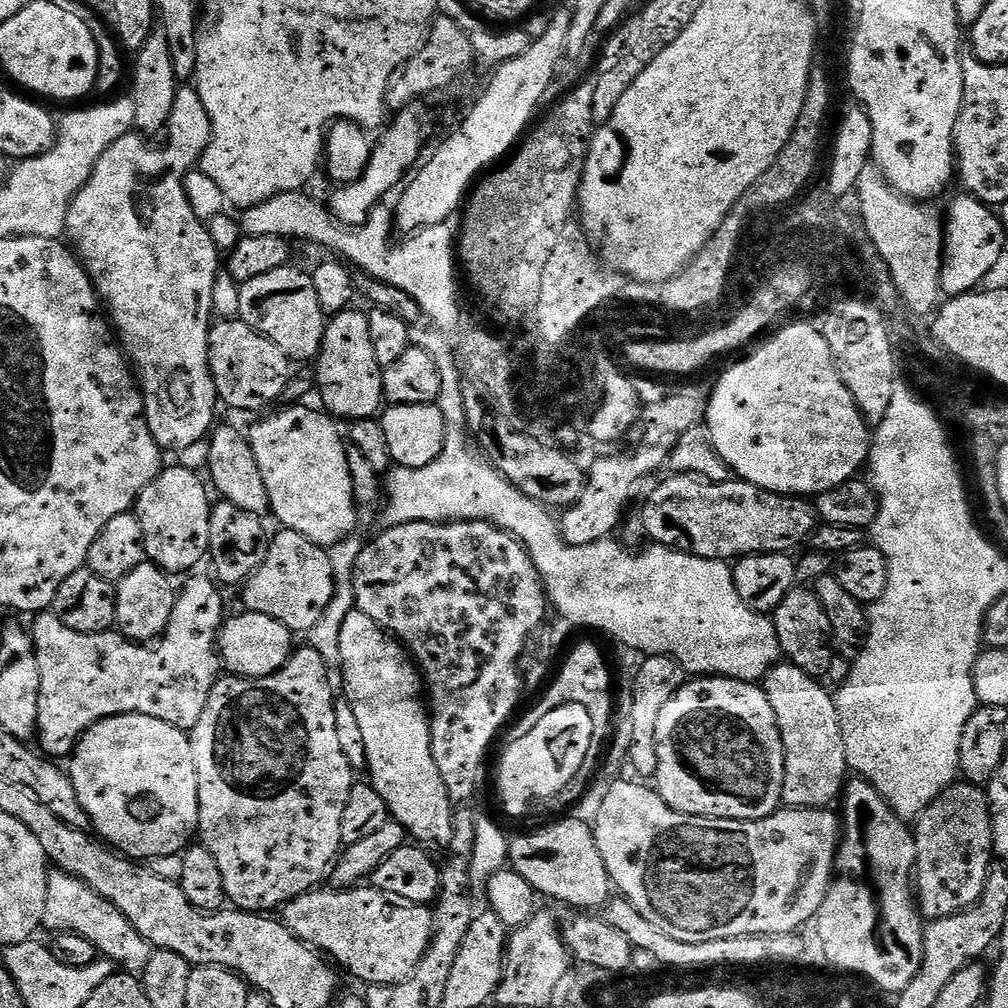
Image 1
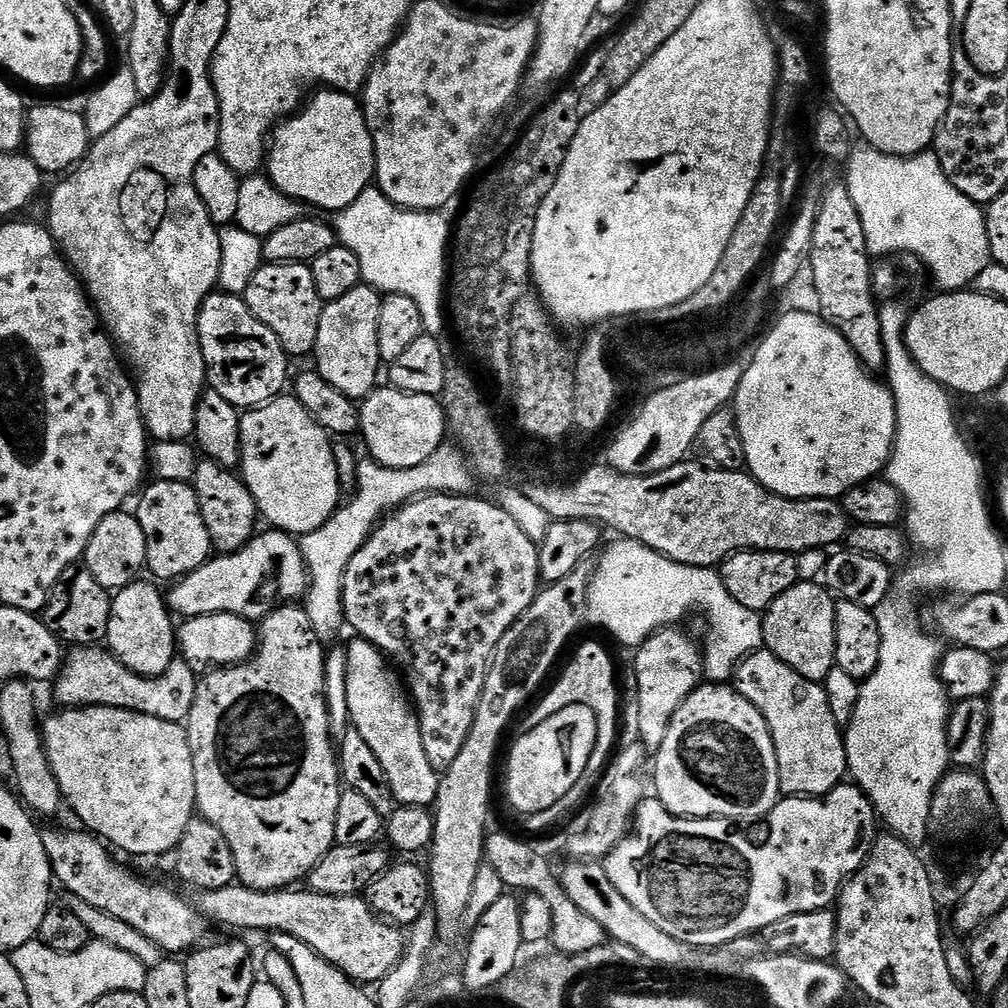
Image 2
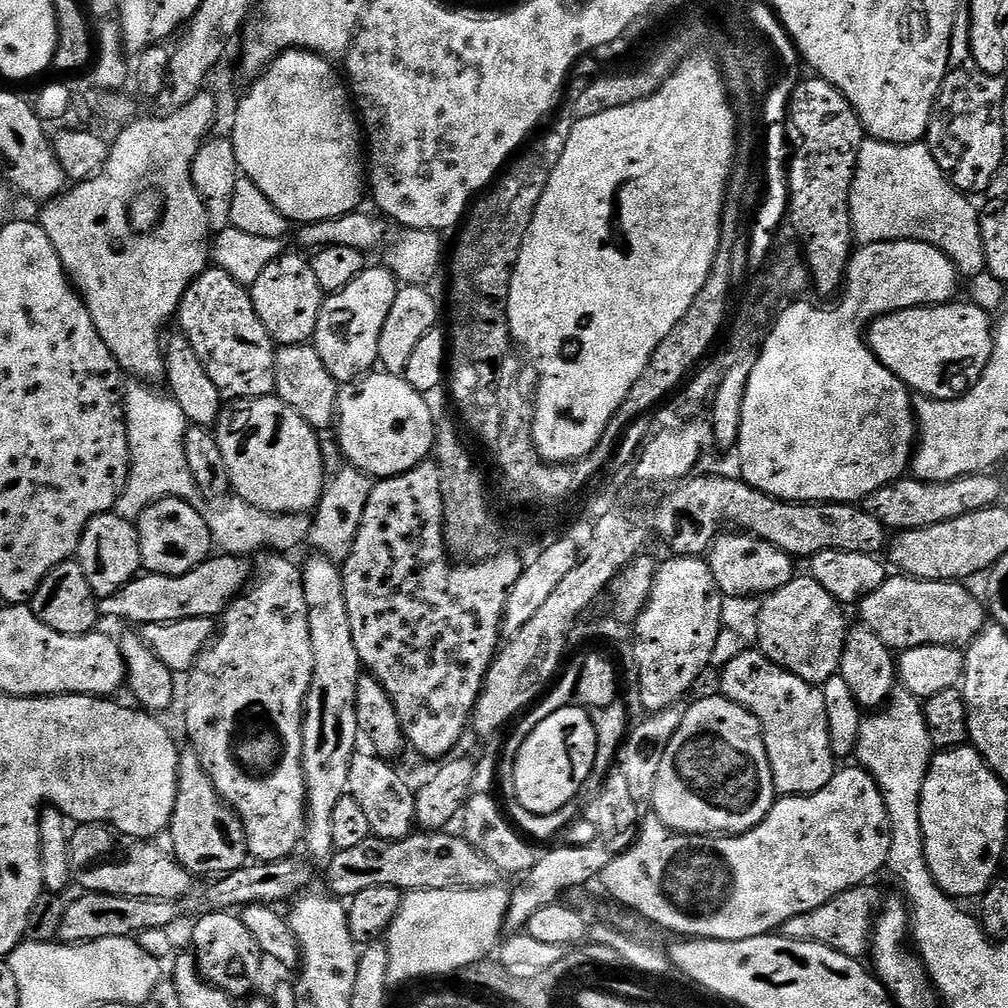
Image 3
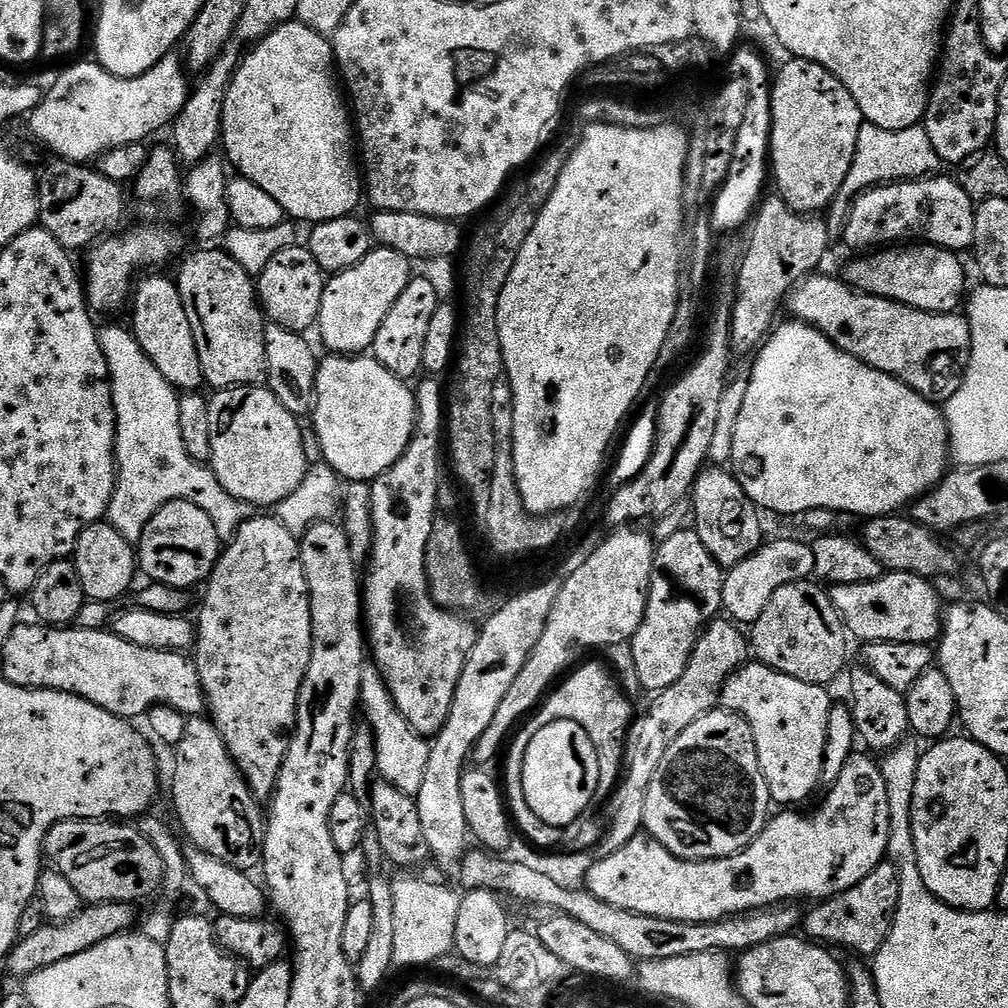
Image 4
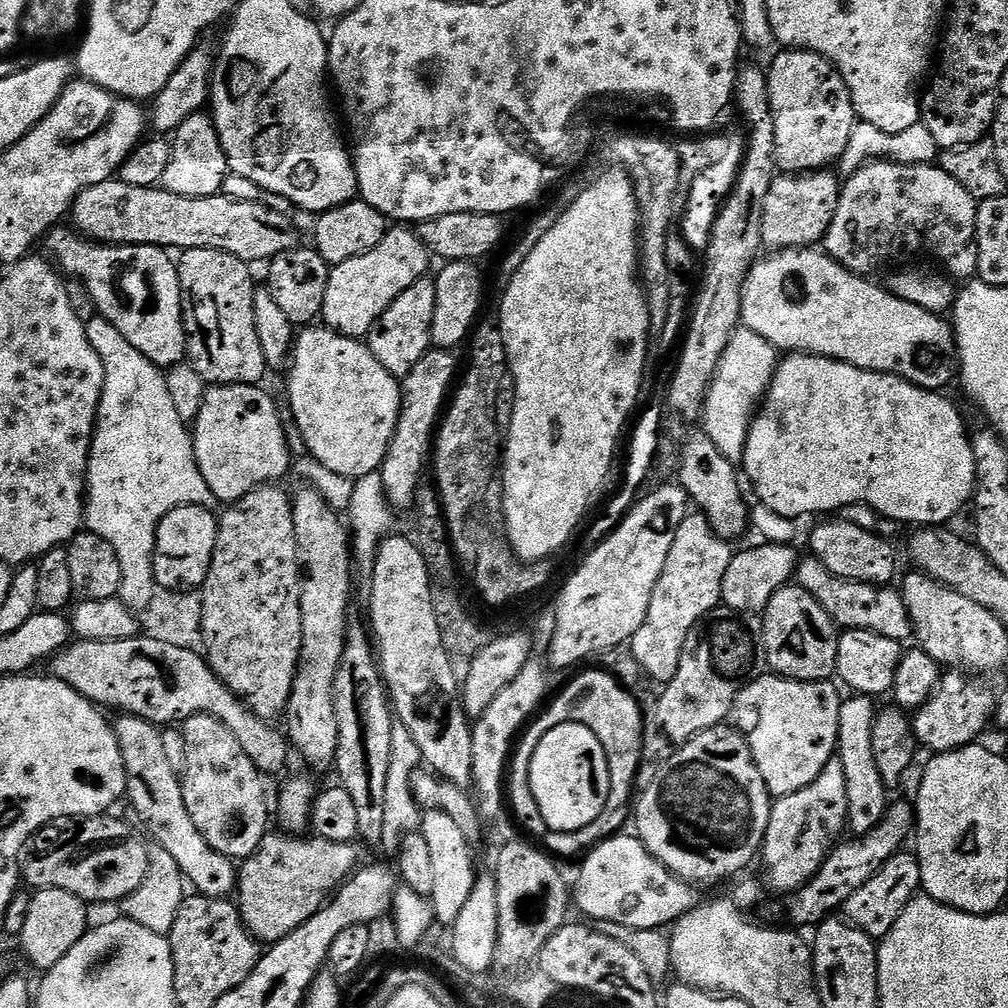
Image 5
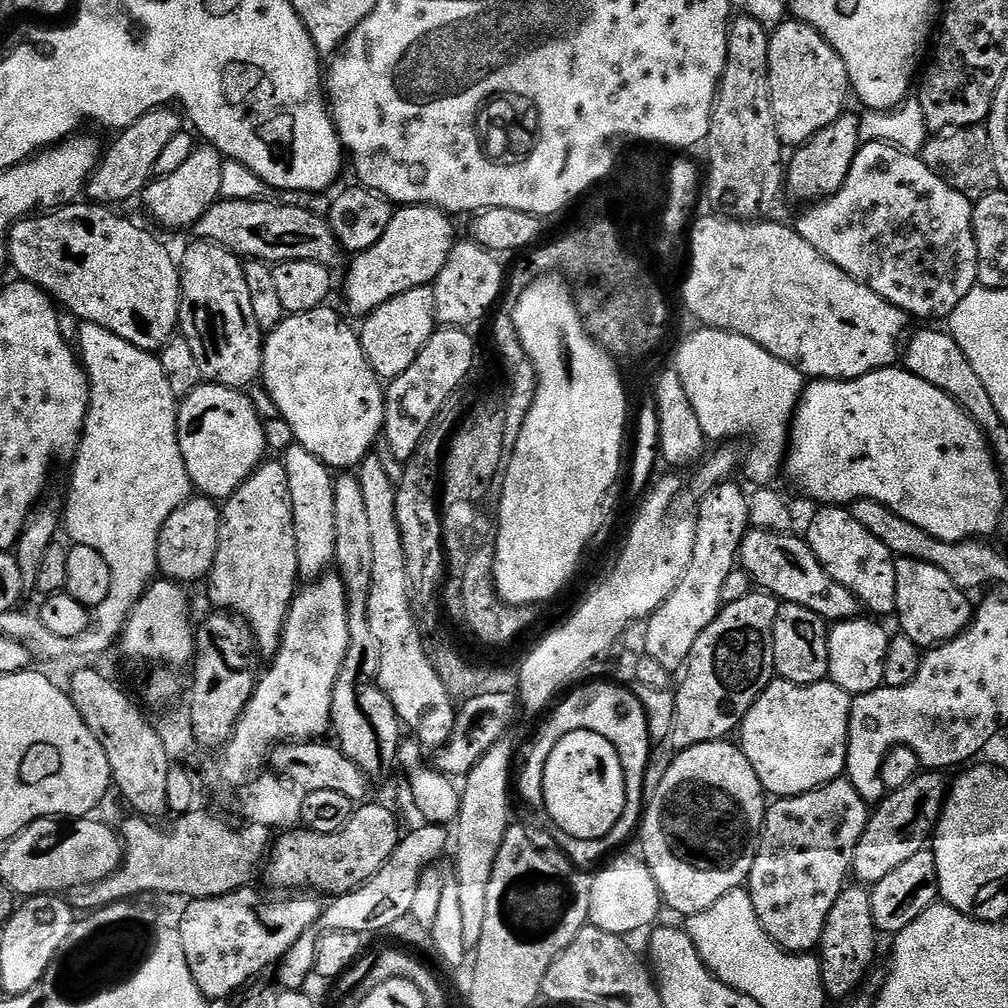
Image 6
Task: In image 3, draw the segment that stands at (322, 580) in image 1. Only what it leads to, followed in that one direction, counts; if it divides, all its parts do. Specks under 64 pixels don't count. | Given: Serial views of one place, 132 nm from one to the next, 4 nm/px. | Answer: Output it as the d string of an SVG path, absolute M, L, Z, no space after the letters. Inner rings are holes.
M213 555L194 570L181 576L141 574L118 594L99 601L101 617L129 620L132 624L169 624L186 618L220 618L229 604L249 587L247 559L238 556Z

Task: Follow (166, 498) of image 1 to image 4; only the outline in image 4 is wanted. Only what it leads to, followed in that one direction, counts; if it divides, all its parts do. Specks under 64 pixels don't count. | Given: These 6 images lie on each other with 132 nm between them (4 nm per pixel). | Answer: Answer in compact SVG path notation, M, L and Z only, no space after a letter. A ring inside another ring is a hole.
M175 500L146 526L146 530L138 541L138 568L154 584L165 584L171 588L189 590L195 584L203 585L211 576L214 566L220 561L222 542L218 538L218 530L214 530L212 513L202 510L202 506L194 506L192 500Z

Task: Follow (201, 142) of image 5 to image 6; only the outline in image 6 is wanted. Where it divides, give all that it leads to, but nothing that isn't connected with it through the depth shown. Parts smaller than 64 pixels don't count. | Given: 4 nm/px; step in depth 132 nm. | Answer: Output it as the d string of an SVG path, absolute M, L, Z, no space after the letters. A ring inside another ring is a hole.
M211 146L193 147L190 158L174 170L174 174L153 179L142 193L144 208L164 228L191 229L196 221L206 214L221 199L222 166L225 157L220 155L217 148Z

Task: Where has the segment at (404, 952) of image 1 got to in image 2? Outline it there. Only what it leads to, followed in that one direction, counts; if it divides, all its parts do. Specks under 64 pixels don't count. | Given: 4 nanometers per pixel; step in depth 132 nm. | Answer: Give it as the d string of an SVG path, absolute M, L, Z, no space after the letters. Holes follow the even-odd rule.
M233 882L218 890L204 890L194 900L194 907L205 920L224 928L241 928L244 932L294 934L310 950L322 954L326 962L338 966L364 986L382 981L403 957L406 936L399 927L385 922L373 912L367 899L360 896L327 896L311 890L263 892Z

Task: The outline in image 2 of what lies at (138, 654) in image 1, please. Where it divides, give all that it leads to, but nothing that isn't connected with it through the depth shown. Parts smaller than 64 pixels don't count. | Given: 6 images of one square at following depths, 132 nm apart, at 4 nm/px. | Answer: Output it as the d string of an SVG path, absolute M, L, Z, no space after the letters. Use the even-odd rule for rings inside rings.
M76 646L63 657L60 675L54 681L57 705L64 708L124 708L141 712L166 722L180 724L187 721L194 706L198 673L182 658L172 661L160 676L134 674L111 652L100 646Z

